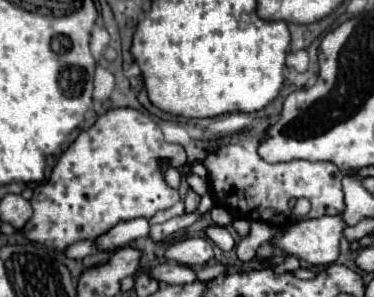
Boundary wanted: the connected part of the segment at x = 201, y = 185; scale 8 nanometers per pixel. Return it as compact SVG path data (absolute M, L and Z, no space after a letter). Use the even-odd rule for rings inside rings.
M190 173L186 180L189 186L201 197L210 191L210 185L207 178L201 178L193 173Z

